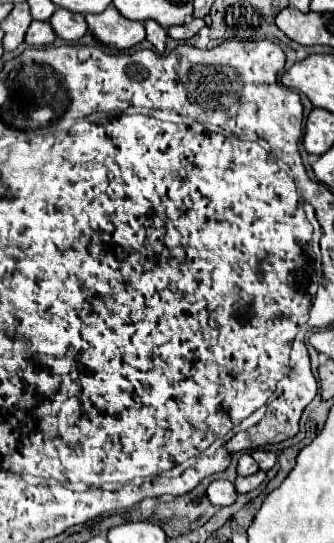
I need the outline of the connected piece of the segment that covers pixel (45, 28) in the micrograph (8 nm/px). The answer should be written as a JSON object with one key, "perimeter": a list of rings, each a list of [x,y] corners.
{"perimeter":[[[33,21],[27,29],[25,43],[31,47],[47,47],[55,39],[55,33],[47,21]]]}

